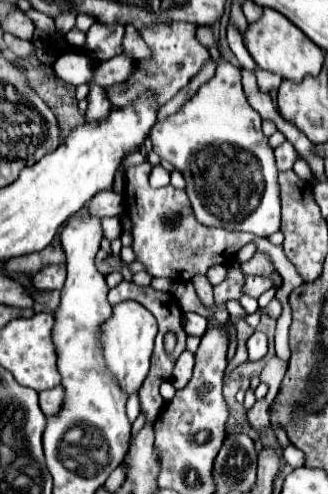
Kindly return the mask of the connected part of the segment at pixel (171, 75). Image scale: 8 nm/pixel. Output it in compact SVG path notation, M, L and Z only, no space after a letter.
M183 21L159 23L159 25L137 29L137 31L139 31L141 39L147 43L147 47L151 49L151 57L135 61L133 73L127 77L125 83L107 87L109 101L113 107L125 107L125 103L129 105L139 93L143 93L147 89L151 89L157 95L159 105L165 105L179 89L183 89L191 81L193 75L197 75L201 65L209 59L207 47L203 47L199 43L199 39L195 39L197 29L193 23L183 23Z

